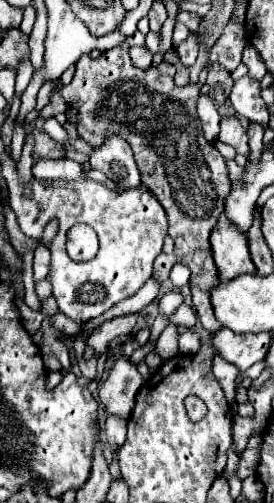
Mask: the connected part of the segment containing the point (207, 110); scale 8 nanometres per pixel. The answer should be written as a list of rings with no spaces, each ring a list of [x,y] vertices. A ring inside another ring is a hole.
[[[208,94],[206,96],[200,96],[198,98],[198,104],[196,104],[196,110],[198,110],[198,118],[202,122],[204,136],[210,142],[214,142],[218,138],[218,130],[220,130],[220,114],[216,110],[214,100]]]

